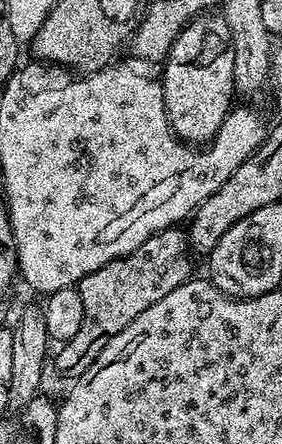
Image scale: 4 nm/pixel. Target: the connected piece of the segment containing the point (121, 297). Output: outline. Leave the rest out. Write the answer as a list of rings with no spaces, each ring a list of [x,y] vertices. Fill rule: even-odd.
[[[171,227],[144,239],[136,251],[120,259],[112,259],[112,263],[104,263],[100,271],[92,271],[92,275],[78,282],[76,288],[84,303],[84,323],[80,323],[80,331],[76,331],[72,339],[61,342],[59,349],[62,350],[52,357],[52,364],[61,371],[63,378],[73,379],[88,371],[88,367],[96,363],[96,355],[100,355],[106,344],[120,335],[136,315],[144,315],[152,303],[160,303],[164,295],[191,280],[192,253],[184,240],[183,230],[182,233],[180,230]]]

